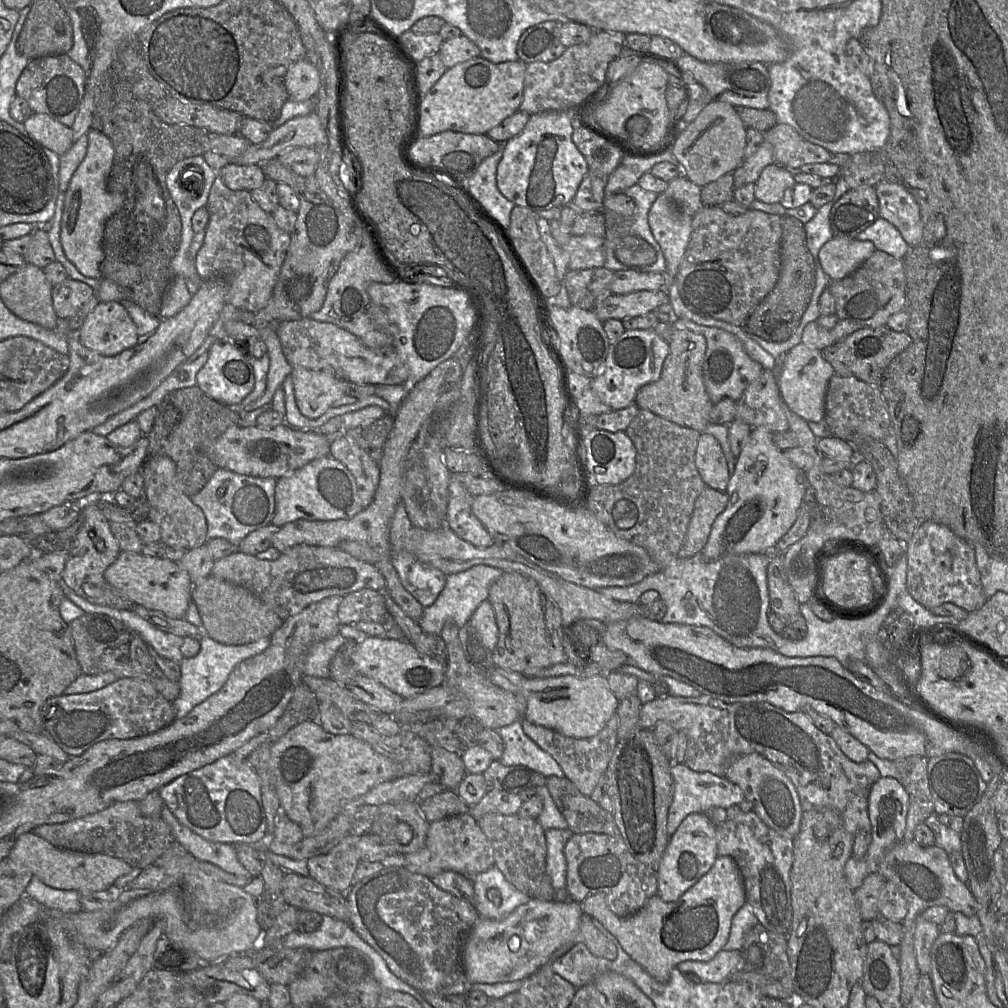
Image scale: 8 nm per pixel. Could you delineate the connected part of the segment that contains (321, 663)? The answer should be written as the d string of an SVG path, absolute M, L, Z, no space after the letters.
M341 625L340 631L333 637L313 643L303 658L303 676L319 678L330 677L330 662L339 647L347 639L361 643L368 635L355 628L354 625Z

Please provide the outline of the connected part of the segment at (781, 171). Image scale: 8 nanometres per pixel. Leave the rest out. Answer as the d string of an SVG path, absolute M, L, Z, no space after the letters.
M776 162L766 166L755 186L755 199L764 203L780 203L785 191L796 183L792 170Z

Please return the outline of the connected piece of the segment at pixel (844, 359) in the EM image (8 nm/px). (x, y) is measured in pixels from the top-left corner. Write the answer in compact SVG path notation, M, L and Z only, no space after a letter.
M887 325L862 327L841 341L822 350L824 358L833 366L835 374L854 376L870 385L880 387L884 371L890 362L908 348L912 338L907 331L895 331Z

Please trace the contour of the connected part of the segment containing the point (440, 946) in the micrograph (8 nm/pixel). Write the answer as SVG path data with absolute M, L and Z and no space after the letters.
M385 867L376 874L364 878L360 882L353 884L351 888L345 893L349 919L348 923L354 929L354 931L363 939L368 945L370 945L385 961L389 970L397 976L399 979L409 984L421 994L435 993L442 995L461 995L466 996L471 990L471 985L466 979L463 969L463 947L465 940L479 918L479 915L470 901L455 897L454 895L441 890L433 884L430 878L412 873L405 867Z

